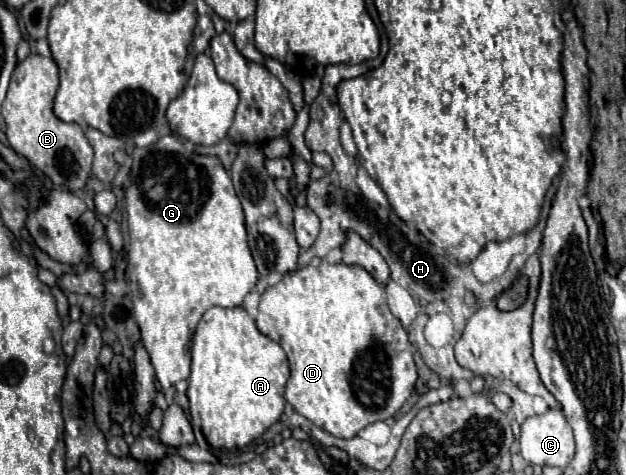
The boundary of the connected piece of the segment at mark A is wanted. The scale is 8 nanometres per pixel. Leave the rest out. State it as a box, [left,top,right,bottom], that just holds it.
[187,306,290,456]

